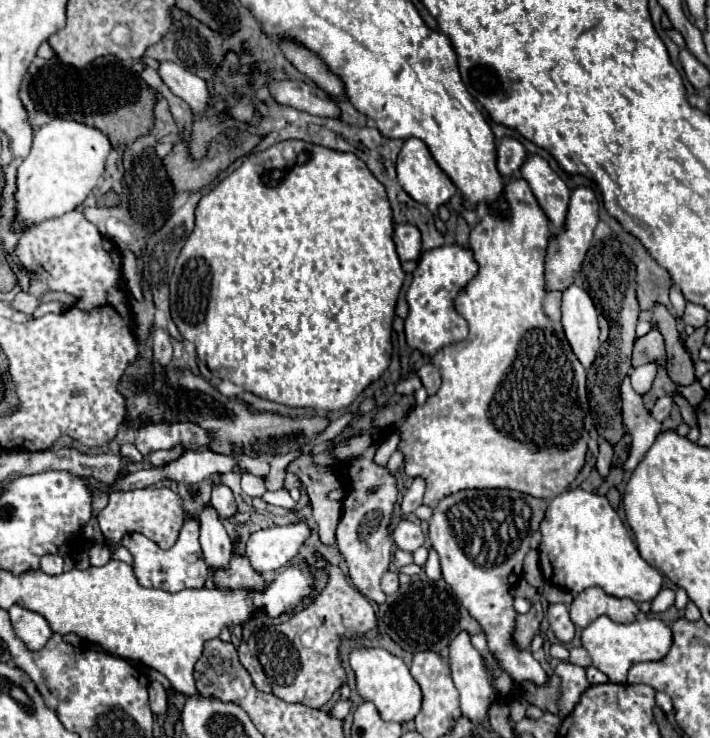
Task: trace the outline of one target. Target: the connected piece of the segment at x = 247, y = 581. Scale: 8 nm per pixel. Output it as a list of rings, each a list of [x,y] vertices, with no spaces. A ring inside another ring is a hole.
[[[232,558],[228,570],[218,570],[214,572],[214,580],[218,588],[252,588],[252,590],[262,590],[264,588],[264,578],[262,574],[254,572],[248,558]]]

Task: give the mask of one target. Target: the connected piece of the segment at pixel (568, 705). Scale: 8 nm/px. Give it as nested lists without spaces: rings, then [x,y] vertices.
[[[560,662],[560,698],[558,698],[558,718],[566,718],[576,706],[580,694],[588,688],[586,670],[582,666]]]

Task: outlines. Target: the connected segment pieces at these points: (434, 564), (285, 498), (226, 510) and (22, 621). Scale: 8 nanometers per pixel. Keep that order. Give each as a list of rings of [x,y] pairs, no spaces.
[[[430,548],[430,554],[428,554],[428,562],[424,564],[424,572],[430,580],[440,580],[442,574],[440,574],[440,562],[438,562],[438,554],[434,548]]]
[[[284,488],[278,490],[278,492],[266,492],[262,498],[266,502],[274,504],[274,506],[282,506],[282,508],[288,508],[288,510],[294,510],[296,508],[296,502],[290,498],[288,490],[284,490]]]
[[[218,484],[212,488],[212,506],[216,508],[220,518],[232,518],[238,512],[230,488],[224,484]]]
[[[12,606],[10,610],[10,622],[16,632],[16,636],[30,648],[30,650],[40,650],[44,644],[50,640],[54,634],[46,622],[44,616],[38,612],[26,610],[22,606]]]

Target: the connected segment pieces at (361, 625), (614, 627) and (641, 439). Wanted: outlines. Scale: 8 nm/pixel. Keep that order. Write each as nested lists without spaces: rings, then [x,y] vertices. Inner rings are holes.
[[[318,560],[318,566],[326,566],[330,580],[312,604],[306,610],[282,614],[276,620],[264,614],[254,616],[244,624],[242,644],[238,648],[240,664],[248,670],[258,690],[310,708],[324,706],[346,680],[346,672],[338,660],[340,636],[362,636],[374,628],[372,604],[346,580],[342,570],[324,560]]]
[[[600,616],[582,630],[582,646],[588,650],[592,666],[604,672],[610,682],[624,684],[626,674],[634,664],[658,662],[668,654],[668,650],[672,648],[672,630],[660,618],[642,618],[630,624],[616,624],[608,616]]]
[[[628,378],[622,382],[620,396],[622,396],[622,418],[632,436],[630,454],[624,460],[622,470],[632,472],[636,468],[636,464],[640,462],[640,458],[644,456],[644,452],[654,444],[656,434],[660,432],[660,422],[654,420],[650,416],[650,412],[644,408],[642,396],[632,390]]]

